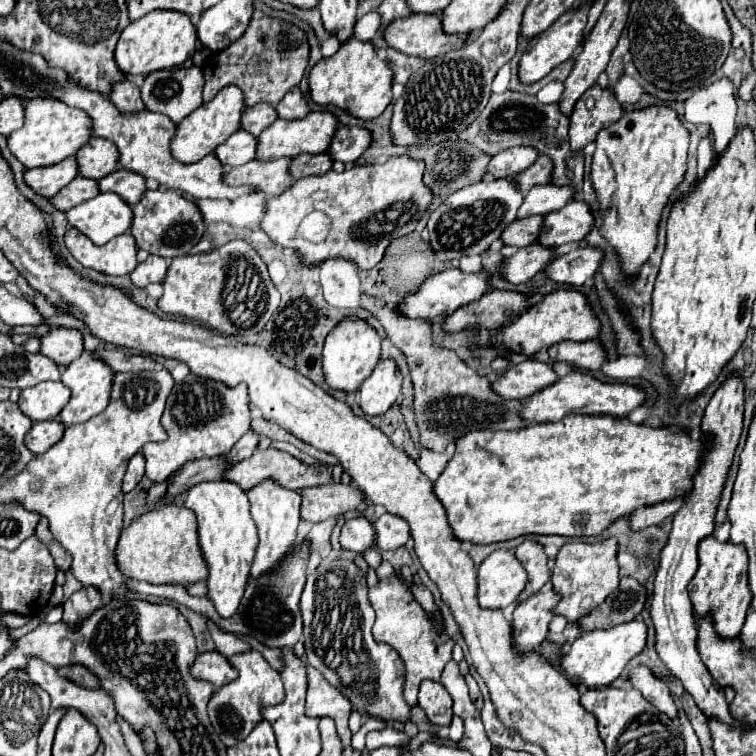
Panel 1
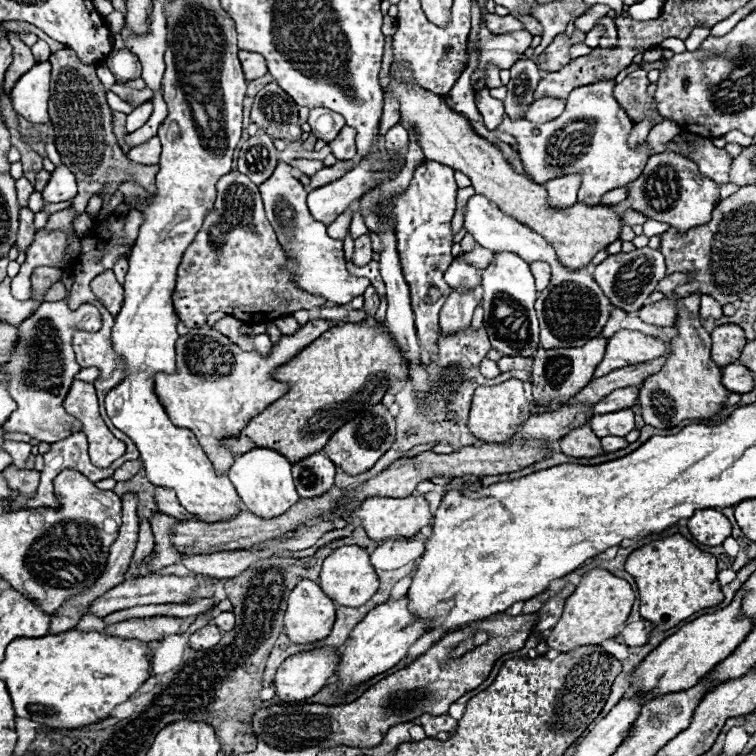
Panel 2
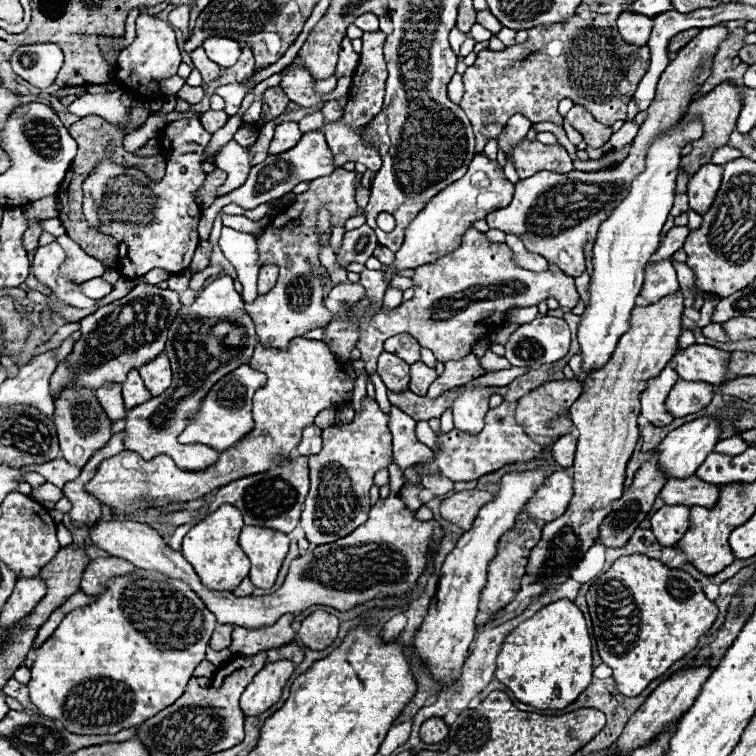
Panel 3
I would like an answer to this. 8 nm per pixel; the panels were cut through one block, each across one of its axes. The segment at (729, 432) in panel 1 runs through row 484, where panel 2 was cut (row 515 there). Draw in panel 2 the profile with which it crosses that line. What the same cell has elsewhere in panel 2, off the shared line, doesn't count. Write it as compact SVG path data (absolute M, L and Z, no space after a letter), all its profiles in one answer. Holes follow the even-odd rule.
M698 510L688 518L688 530L700 544L720 546L732 532L728 518L718 510Z

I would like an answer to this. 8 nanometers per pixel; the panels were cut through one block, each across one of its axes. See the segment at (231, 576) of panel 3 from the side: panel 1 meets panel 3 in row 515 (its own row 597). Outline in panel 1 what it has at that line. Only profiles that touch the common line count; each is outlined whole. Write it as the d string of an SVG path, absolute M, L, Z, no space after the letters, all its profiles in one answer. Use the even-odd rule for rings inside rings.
M228 480L200 482L188 488L184 506L194 510L198 518L200 548L208 564L208 596L214 602L220 616L228 618L240 604L242 590L250 576L250 562L254 558L254 546L258 544L258 534L254 520L250 516L250 502L246 492Z

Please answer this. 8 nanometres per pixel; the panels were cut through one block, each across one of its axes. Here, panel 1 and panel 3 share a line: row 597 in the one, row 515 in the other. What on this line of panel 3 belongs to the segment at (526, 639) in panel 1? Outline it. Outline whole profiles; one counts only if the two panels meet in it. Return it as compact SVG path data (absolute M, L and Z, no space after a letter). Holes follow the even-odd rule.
M556 470L548 476L544 486L526 504L526 512L540 522L550 522L558 518L570 504L574 496L574 478L566 470Z

